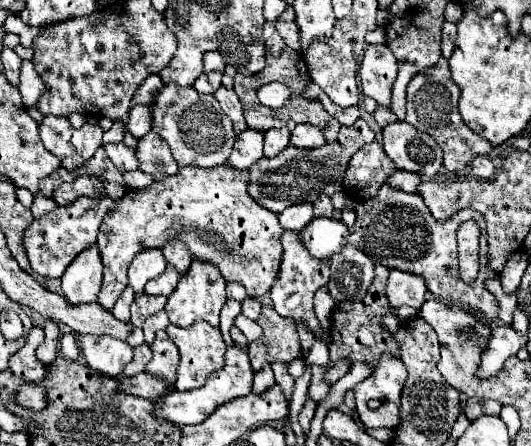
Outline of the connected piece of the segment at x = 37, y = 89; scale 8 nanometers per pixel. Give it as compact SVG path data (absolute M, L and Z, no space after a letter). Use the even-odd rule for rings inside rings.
M23 62L21 66L21 82L19 82L19 92L23 96L23 104L25 108L29 106L35 106L37 104L37 98L41 96L45 88L41 86L41 78L37 78L35 70L33 70L33 64L31 62Z

